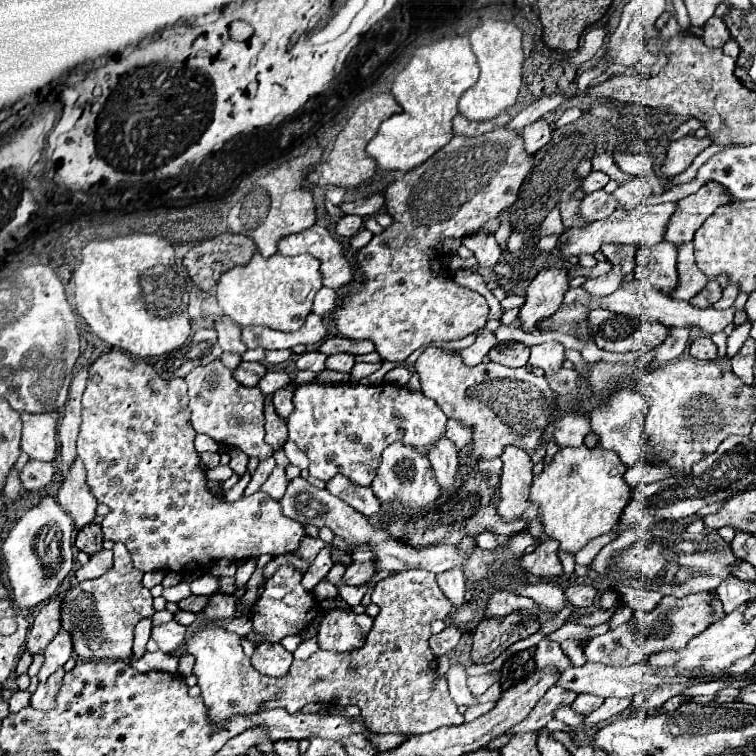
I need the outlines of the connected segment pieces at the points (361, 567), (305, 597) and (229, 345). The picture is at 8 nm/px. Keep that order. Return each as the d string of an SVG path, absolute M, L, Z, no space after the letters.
M355 548L355 552L357 552L357 560L343 574L343 582L351 586L359 586L375 574L373 558L369 556L369 548Z
M281 566L263 588L263 594L251 608L253 634L261 634L263 642L281 642L285 636L299 634L317 616L317 604L311 592L301 586L301 572L295 566Z
M217 322L215 330L219 334L219 346L223 352L235 352L235 354L243 354L247 350L247 346L241 340L241 326L239 324L231 324L231 322Z

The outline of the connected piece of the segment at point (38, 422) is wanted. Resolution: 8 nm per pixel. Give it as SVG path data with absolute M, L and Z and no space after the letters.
M21 414L23 420L23 440L21 440L21 450L29 454L31 460L41 460L41 462L53 462L57 454L57 418L53 414Z

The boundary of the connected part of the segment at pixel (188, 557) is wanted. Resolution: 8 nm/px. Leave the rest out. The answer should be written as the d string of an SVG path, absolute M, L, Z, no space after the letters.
M119 350L107 352L101 358L97 358L93 362L93 366L89 368L89 380L87 380L87 388L83 394L83 422L81 422L81 432L77 438L77 454L85 464L87 470L87 484L93 492L93 496L107 504L111 508L111 512L105 516L101 528L103 528L103 538L105 540L113 540L113 542L123 542L127 546L127 550L131 552L133 558L133 566L141 572L153 572L153 570L167 570L167 572L179 572L179 574L189 574L189 572L197 572L197 570L205 570L211 564L227 558L227 560L249 560L249 558L257 558L261 554L271 554L271 556L279 556L279 554L289 554L289 552L297 552L301 546L301 540L305 538L305 526L299 524L297 520L291 520L283 514L281 504L277 500L273 500L271 496L267 496L265 492L255 492L253 496L243 496L237 502L223 502L219 496L211 494L207 490L207 478L205 472L199 466L199 454L193 448L193 426L189 420L189 406L187 406L187 384L183 378L173 378L173 380L163 380L155 368L151 364L147 364L145 360L137 360L135 356L123 354Z

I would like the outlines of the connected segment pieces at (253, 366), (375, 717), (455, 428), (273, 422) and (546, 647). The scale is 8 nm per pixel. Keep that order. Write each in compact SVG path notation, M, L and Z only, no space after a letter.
M241 362L233 372L235 380L239 380L243 386L257 386L265 374L267 368L261 362Z
M401 570L393 576L383 578L375 584L375 590L371 594L371 600L381 608L379 616L375 618L375 624L363 644L363 648L353 650L349 654L337 654L337 652L323 652L317 650L307 660L293 660L291 670L283 678L269 678L265 674L259 674L251 666L251 660L243 654L241 638L237 634L227 632L221 626L209 626L193 634L185 648L189 654L195 656L195 668L193 674L197 676L197 684L201 688L201 698L207 706L209 722L221 728L225 722L231 720L231 716L253 716L257 712L265 712L271 708L285 708L289 714L299 712L309 702L319 702L327 706L359 706L361 716L365 718L365 726L371 728L371 732L377 734L403 734L407 738L413 738L417 734L425 734L431 730L437 730L441 726L459 726L463 722L463 716L457 710L457 704L451 700L447 692L447 678L437 678L437 656L429 648L429 636L431 628L429 624L433 620L443 620L451 610L451 602L445 598L437 584L437 576L433 572L425 570Z
M455 420L447 422L447 434L445 436L455 444L457 450L465 448L469 444L469 440L471 440L471 432L463 424L457 424Z
M271 398L265 400L265 430L267 430L267 436L265 436L265 442L271 444L275 450L277 448L283 448L285 440L287 440L287 424L283 418L279 418L275 414L275 408L271 404Z
M541 640L537 644L535 664L537 664L539 670L545 670L547 666L553 666L559 674L563 674L565 670L571 668L571 660L567 658L567 654L561 650L561 646L557 642L551 642L551 640Z

